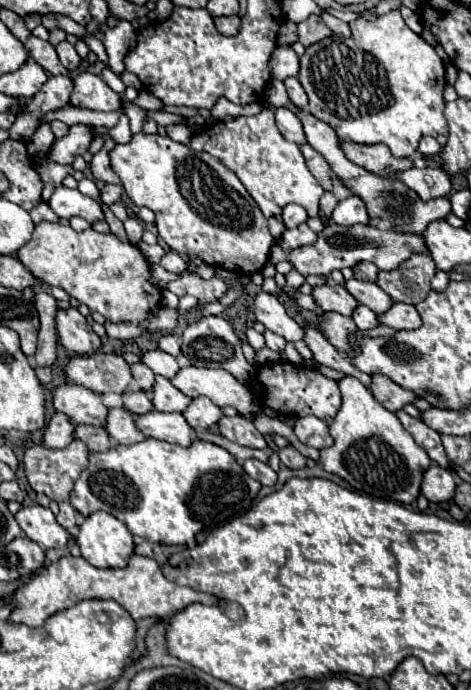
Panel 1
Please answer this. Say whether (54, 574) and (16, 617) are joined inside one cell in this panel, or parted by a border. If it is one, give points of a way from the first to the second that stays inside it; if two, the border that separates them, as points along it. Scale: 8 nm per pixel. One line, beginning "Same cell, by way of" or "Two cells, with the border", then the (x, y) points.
Same cell, by way of (36, 606)

